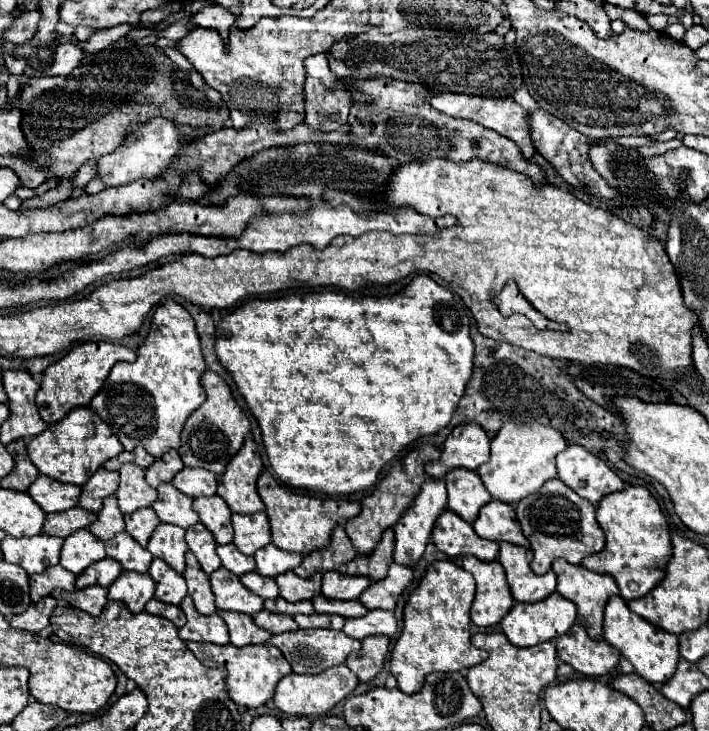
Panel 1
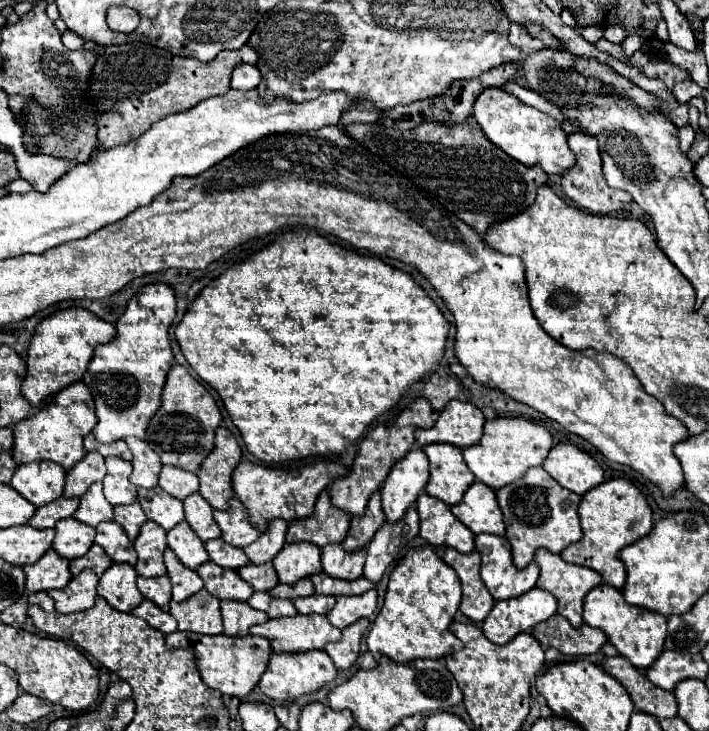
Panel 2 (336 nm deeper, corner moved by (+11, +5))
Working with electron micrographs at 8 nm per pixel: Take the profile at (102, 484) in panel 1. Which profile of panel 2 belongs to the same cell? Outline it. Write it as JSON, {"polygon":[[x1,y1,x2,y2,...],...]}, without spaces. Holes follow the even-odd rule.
{"polygon":[[88,452,72,470,66,472,66,486,64,486,64,496,68,498,78,498,86,494,86,490,94,482,102,482,106,474,104,466,104,456,96,452]]}

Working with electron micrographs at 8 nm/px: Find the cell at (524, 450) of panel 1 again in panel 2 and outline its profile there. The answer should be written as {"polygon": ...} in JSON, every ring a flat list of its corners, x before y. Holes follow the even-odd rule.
{"polygon":[[494,418,484,424,484,436,478,444,464,448,464,460,476,480,484,482,492,490,500,490,520,480,528,468,542,466,552,448,552,436,540,424,526,418]]}

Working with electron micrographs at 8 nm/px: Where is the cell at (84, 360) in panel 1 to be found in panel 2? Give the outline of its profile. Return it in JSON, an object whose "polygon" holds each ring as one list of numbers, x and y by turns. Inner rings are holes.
{"polygon":[[68,308,58,310,52,316,44,318,28,348,28,372,22,384,22,396,34,406,44,408,46,402,50,402,60,390,64,390,70,384,76,384,82,380,88,362,92,360,94,348,98,344,108,344,114,340,114,326,100,320,96,314,84,310,84,308]]}

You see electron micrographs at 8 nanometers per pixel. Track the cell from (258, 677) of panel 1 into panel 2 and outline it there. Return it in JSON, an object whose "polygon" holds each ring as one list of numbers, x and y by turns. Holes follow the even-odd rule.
{"polygon":[[172,632,166,636,168,648,178,648,178,646,192,646,196,654,196,664,200,670,202,680,214,688,220,690,222,694,228,696,248,696,252,688,258,684,260,676,266,670,266,664,272,656,272,648,268,638,262,636,242,636,242,638,230,638,226,634,220,636,204,636,204,634,194,634,194,632]]}

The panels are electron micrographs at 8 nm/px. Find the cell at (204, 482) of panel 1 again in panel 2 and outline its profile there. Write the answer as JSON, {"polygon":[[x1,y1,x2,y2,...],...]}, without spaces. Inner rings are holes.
{"polygon":[[164,466,160,472,160,482,158,482,170,496,184,500,186,496,194,494,200,490,198,476,194,472,178,470,174,466]]}

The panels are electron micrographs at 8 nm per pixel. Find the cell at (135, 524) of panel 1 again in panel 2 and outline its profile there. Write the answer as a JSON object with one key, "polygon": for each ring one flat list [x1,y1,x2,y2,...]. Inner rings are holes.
{"polygon":[[134,502,134,504,128,504,128,506,116,506,116,508,114,508,114,520,126,530,128,538,134,542,136,536,140,534,142,524,144,524,148,518,146,518,146,514,142,512,140,504]]}

